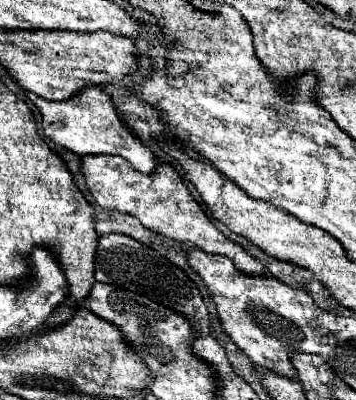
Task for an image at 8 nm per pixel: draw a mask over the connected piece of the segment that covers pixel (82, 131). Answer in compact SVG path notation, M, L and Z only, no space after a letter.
M82 88L76 96L68 100L50 102L44 100L32 92L28 92L28 98L34 102L34 106L42 114L42 128L44 134L58 146L84 156L84 154L116 154L126 158L138 172L154 172L154 166L158 166L156 156L150 148L146 148L120 120L120 116L114 110L114 104L110 102L110 96L106 96L100 88Z

